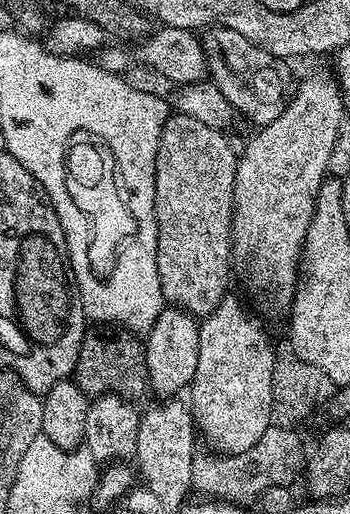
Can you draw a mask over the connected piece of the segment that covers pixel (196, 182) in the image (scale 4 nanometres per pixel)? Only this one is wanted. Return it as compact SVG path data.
M180 114L168 115L165 126L161 130L161 142L157 150L157 162L155 163L155 217L157 218L157 274L161 282L164 301L168 305L183 309L189 315L196 318L208 316L218 308L223 301L227 288L227 263L233 259L231 251L231 215L233 214L233 186L235 185L235 161L236 149L231 149L229 141L223 137L224 133L217 128L210 128L197 118L191 118Z

